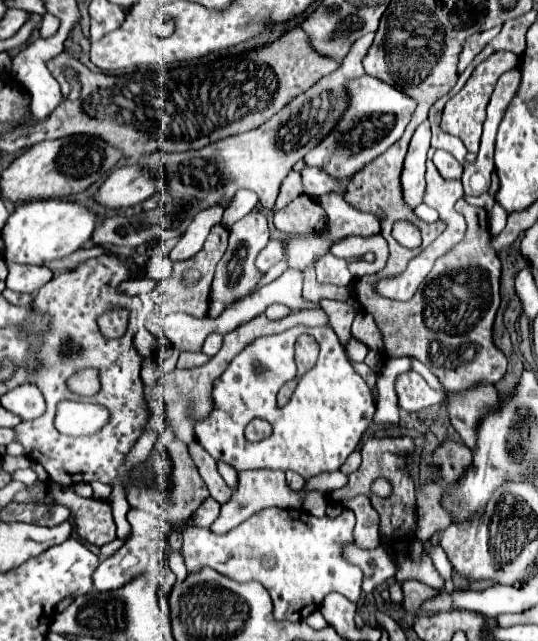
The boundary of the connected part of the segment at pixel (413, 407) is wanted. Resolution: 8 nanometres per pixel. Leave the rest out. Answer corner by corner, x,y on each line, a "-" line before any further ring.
406,371
396,379
396,395
400,409
408,413
418,413
432,405
440,405
444,399
438,391
430,389
428,383
416,371

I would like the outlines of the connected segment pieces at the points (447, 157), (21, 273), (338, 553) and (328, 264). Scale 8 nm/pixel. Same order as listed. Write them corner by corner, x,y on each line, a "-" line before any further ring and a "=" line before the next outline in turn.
436,151
434,157
432,157
432,161
434,161
434,165
436,165
436,169
440,171
442,177
446,177
446,179
460,179
462,165
450,153
=
8,263
8,279
6,287
16,293
36,293
42,285
46,285
52,279
52,269
48,267
34,267
34,265
18,265
=
268,507
258,513
254,513
250,519
246,519
242,525
232,529
226,535
214,535
210,529
200,529
200,527
186,527
182,531
184,545
184,561
188,571
198,571
202,567
212,567
224,577
230,577
234,581
258,581
262,583
274,603
274,619
278,621
302,621
310,613
314,613
322,599
336,591
342,593
346,599
356,603
362,593
362,569
348,563
342,557
342,545
352,541
352,529
354,529
354,513
352,511
342,511
338,517
314,517
302,509
278,509
278,507
=
326,255
316,263
316,275
320,283
334,283
334,285
348,285
352,281
350,271
346,271
346,263
334,255

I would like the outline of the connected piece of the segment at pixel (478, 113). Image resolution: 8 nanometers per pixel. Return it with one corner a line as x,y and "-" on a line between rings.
496,51
492,53
488,59
484,59
470,75
470,79
466,81
466,85
452,97
448,99
448,103
444,105
442,111
442,121
440,121
440,129
444,133
456,135
462,139
462,143
466,145
466,149
470,153
478,153
478,145
480,145
480,135
482,135
482,123
486,119
486,107
490,101
490,95
496,87
496,81
500,79
502,73
514,69
518,63
518,55
510,53
510,51

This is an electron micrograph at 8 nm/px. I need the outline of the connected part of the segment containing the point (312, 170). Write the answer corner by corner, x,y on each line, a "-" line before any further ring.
304,167
302,185
304,185
304,193
312,197
322,197
324,193
334,191
334,179
330,179
320,167

